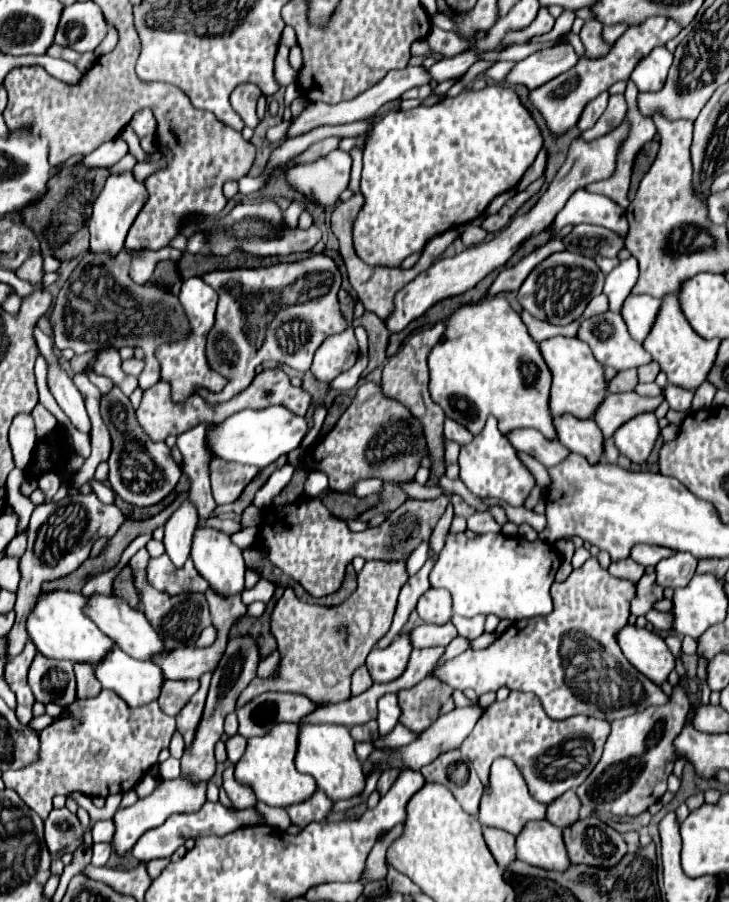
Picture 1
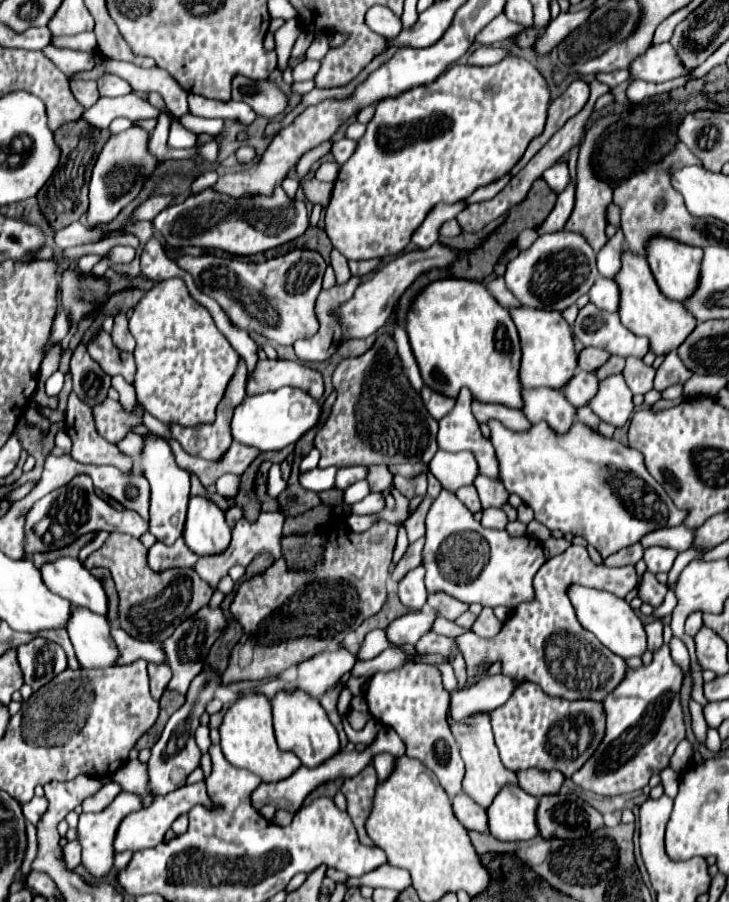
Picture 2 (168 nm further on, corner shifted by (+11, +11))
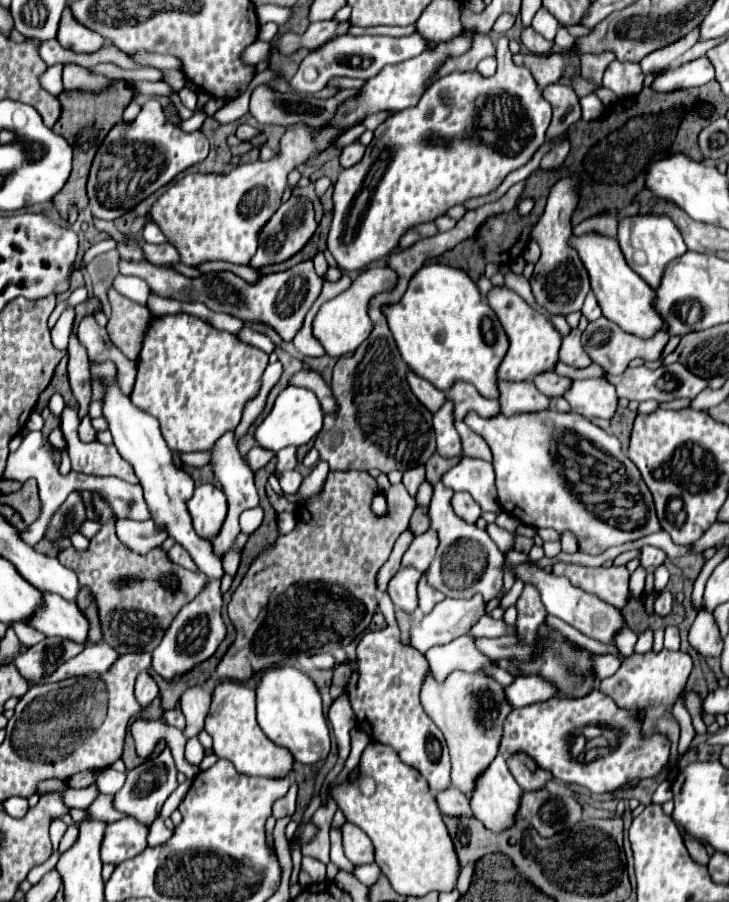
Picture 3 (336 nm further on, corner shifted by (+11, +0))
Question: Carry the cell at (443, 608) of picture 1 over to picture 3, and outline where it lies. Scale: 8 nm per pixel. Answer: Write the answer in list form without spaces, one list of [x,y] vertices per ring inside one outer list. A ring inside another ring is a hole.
[[[401,568],[393,580],[389,582],[389,596],[397,608],[401,608],[407,614],[413,614],[417,610],[417,584],[419,584],[421,572],[413,568]]]

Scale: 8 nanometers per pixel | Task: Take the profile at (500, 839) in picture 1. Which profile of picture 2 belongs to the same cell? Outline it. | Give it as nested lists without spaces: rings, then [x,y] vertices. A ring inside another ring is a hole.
[[[459,793],[455,797],[451,797],[451,805],[453,805],[453,813],[457,815],[459,823],[465,829],[471,831],[479,831],[479,833],[487,833],[487,813],[483,807],[477,807],[477,803],[473,803],[473,799],[469,799],[469,795]]]

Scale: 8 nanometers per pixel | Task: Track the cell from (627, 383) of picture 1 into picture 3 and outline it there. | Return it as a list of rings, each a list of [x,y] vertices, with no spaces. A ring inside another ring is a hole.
[[[571,330],[571,334],[563,338],[561,362],[567,366],[573,366],[573,368],[587,368],[593,362],[581,346],[581,332],[579,330]]]

